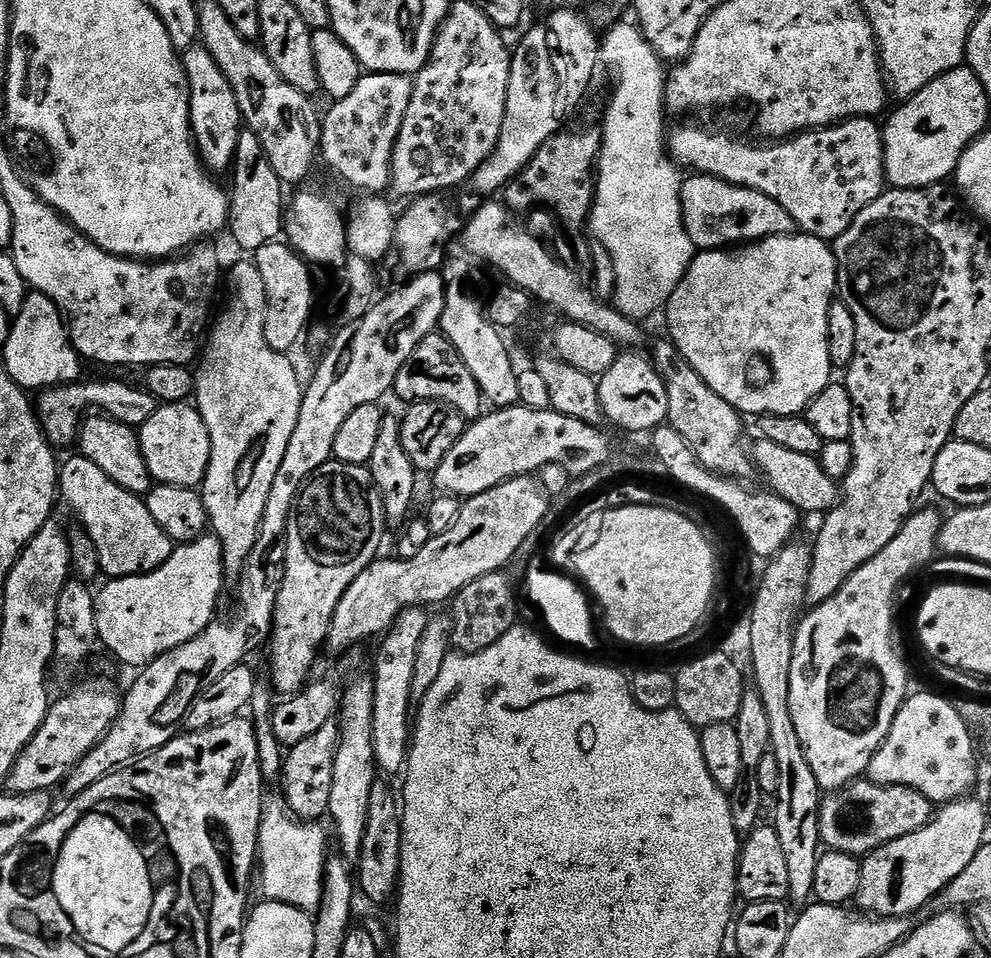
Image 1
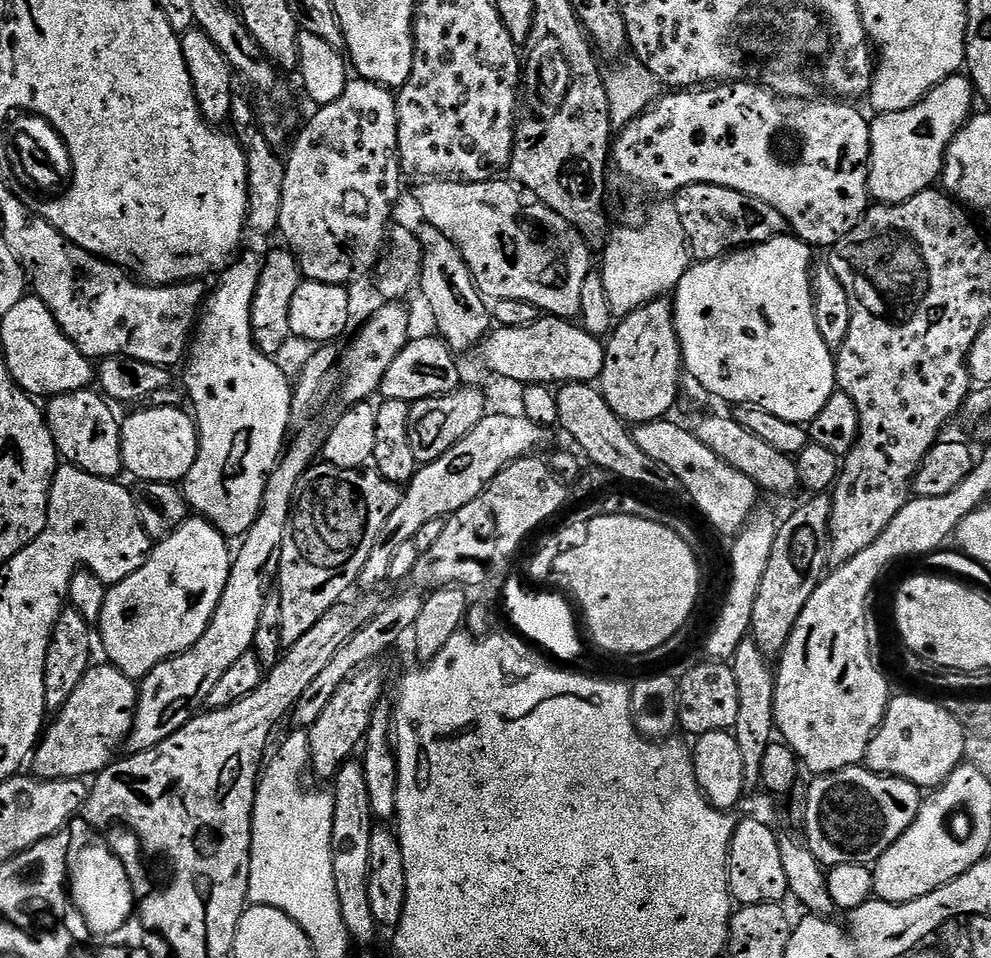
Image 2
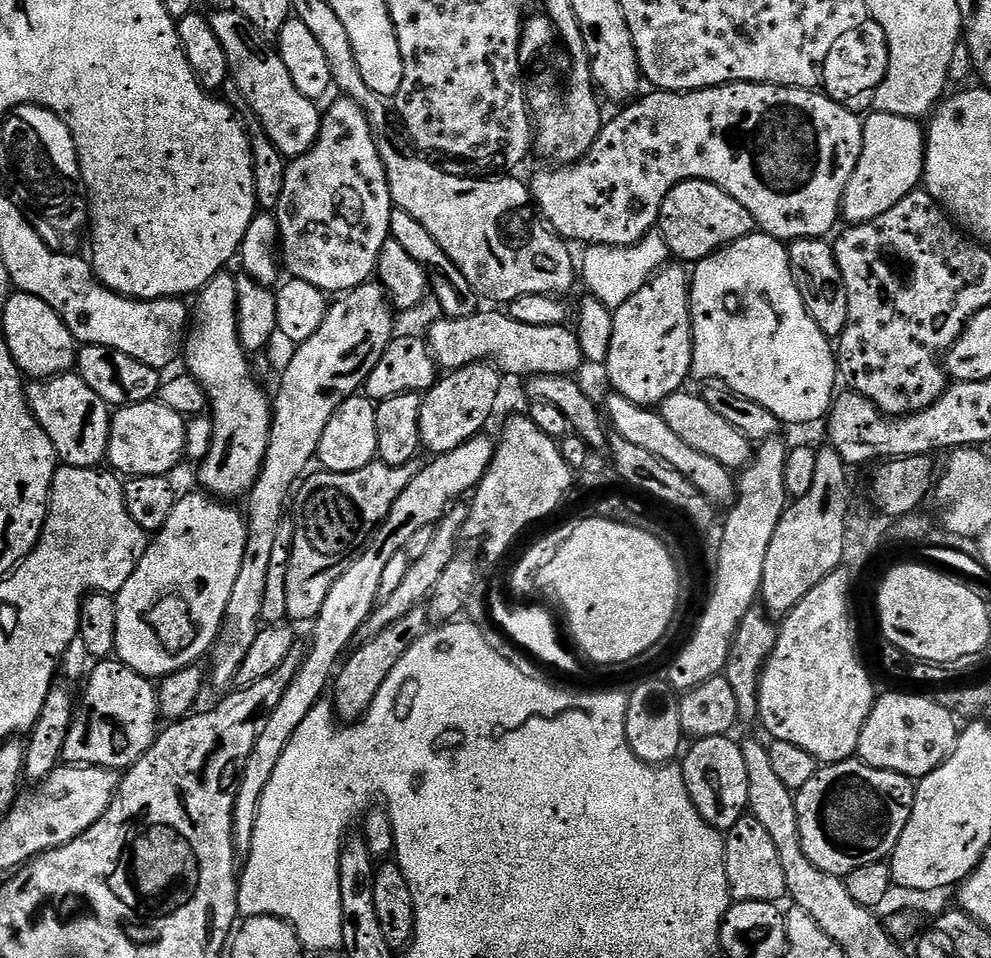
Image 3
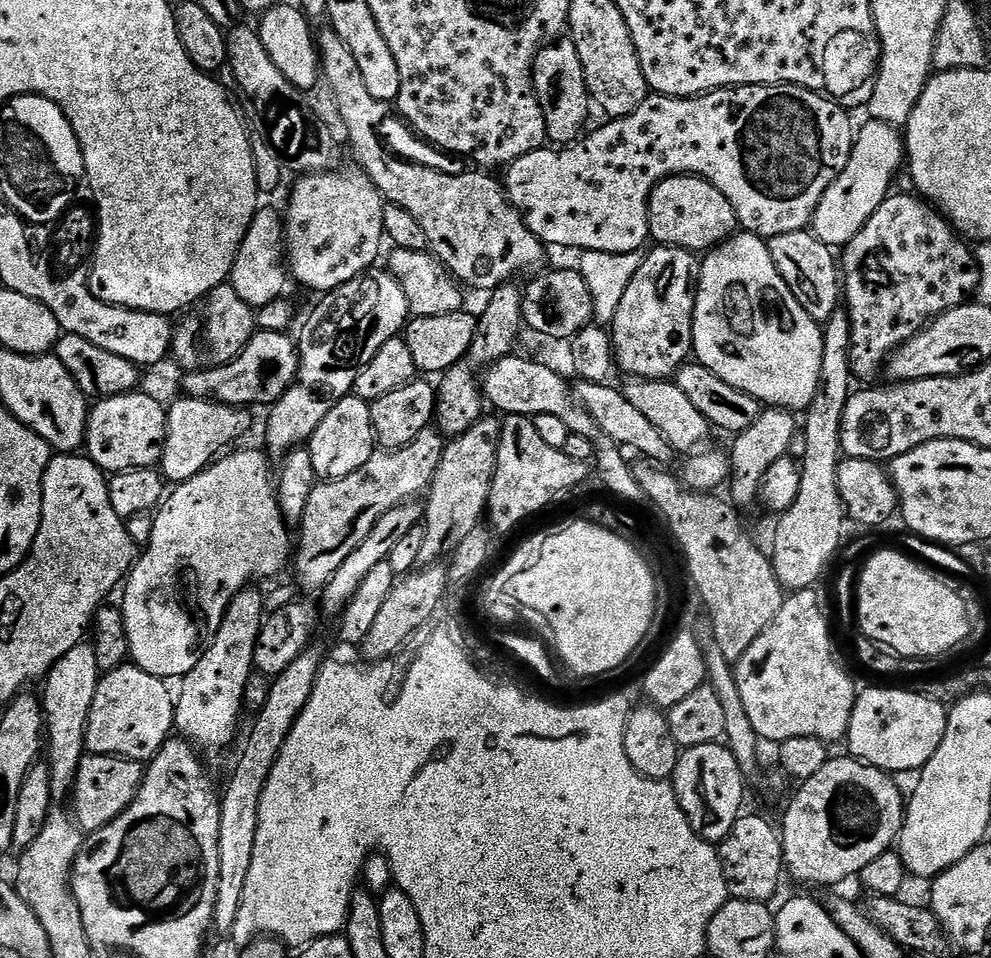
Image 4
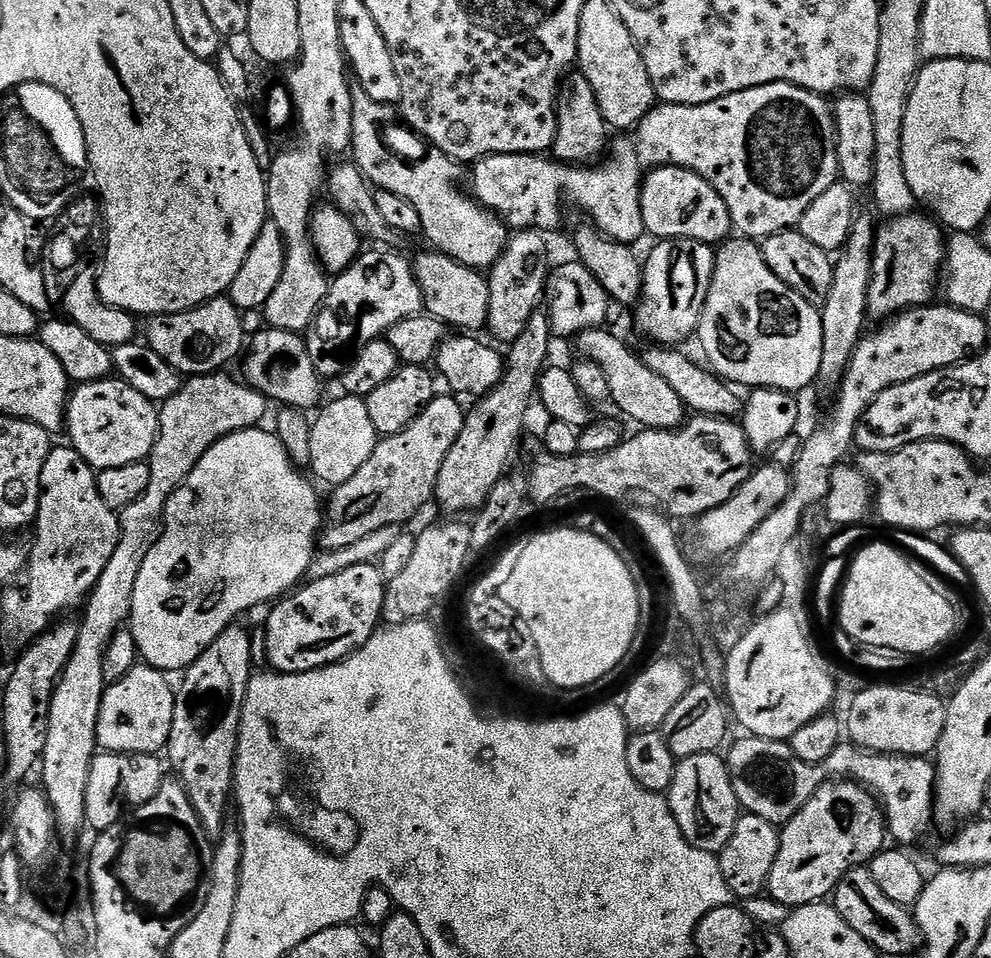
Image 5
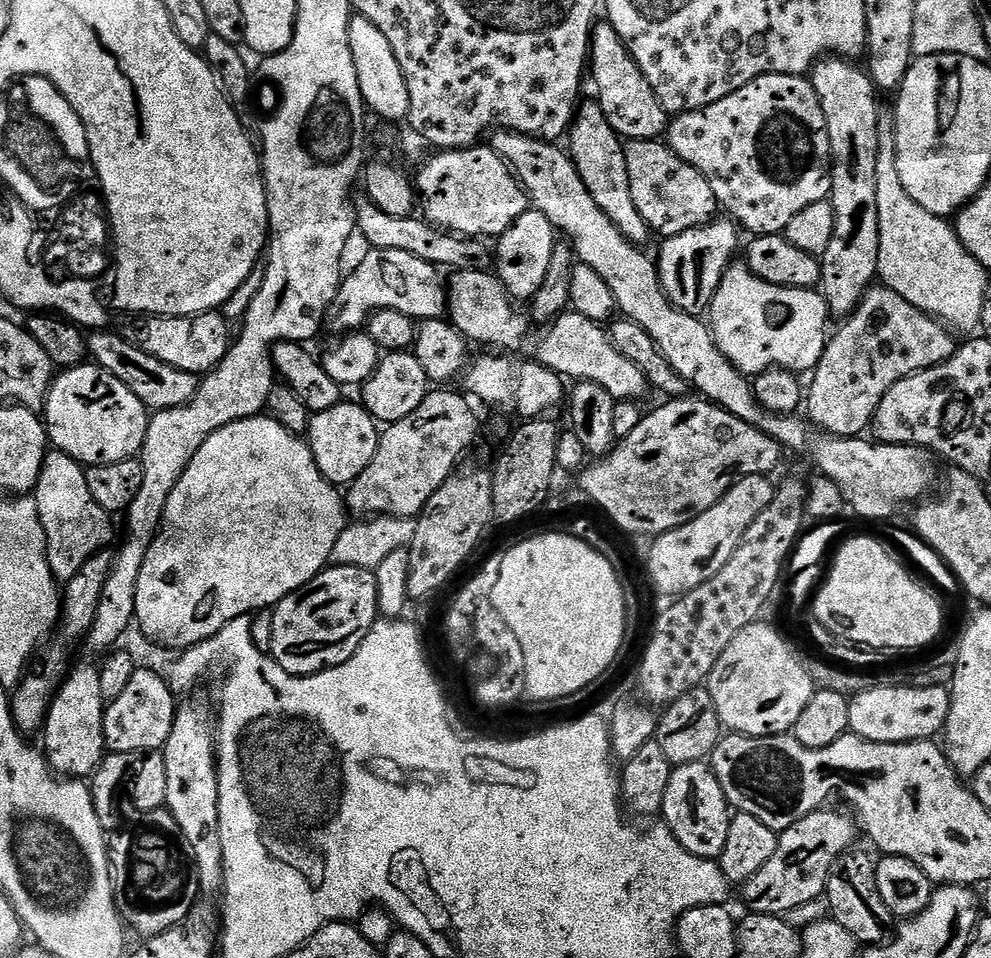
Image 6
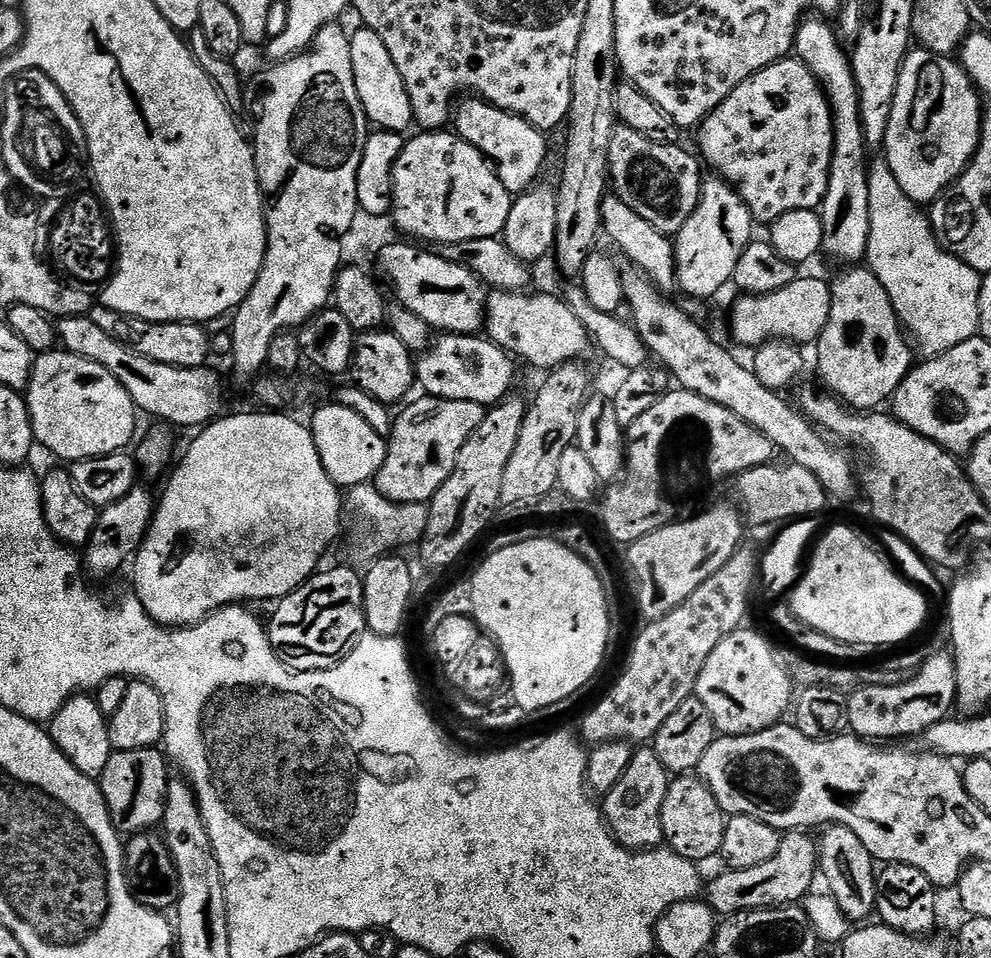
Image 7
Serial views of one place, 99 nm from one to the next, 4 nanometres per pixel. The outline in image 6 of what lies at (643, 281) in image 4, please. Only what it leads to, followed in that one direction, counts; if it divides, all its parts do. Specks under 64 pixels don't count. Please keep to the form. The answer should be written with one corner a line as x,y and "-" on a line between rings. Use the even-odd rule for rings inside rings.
717,219
703,228
686,230
677,236
669,236
663,241
664,245
660,248
660,256
658,255
660,284
668,295
668,301
675,308
700,314
714,298
716,286
724,277
724,270
729,267
733,259
731,256
736,252
737,225
731,219
723,219

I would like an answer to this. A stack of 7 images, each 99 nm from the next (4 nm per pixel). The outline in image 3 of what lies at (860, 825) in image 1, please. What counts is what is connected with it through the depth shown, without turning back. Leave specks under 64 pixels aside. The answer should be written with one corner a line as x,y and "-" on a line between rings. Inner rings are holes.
858,758
817,767
814,778
810,778
810,782
795,793
798,830
806,858
810,858
818,870
826,870
826,874
841,878
858,870
858,866
887,861
896,849
898,838
902,838
902,830
906,830
906,822
910,822
915,797
916,784
909,777
890,770
878,770

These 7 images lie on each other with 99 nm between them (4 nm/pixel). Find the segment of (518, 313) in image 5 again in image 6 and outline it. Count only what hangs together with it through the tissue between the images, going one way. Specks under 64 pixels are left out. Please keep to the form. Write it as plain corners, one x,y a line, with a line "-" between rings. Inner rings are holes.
529,210
514,222
510,230
506,230
498,237
497,248
494,248
494,272
500,277
504,288
513,301
531,301
533,296
546,282
546,274
550,270
550,258
554,254
558,243
556,228
541,212

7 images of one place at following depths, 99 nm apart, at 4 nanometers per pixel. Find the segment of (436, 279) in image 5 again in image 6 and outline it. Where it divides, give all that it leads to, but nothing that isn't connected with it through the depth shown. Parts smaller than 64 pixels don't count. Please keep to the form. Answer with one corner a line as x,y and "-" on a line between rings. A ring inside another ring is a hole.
456,270
451,276
446,288
446,312
452,327
457,328
465,340
473,345
493,344
496,347
493,349
508,350
504,348
516,348
527,338
529,317
525,313
524,317
516,309
519,307
509,296
499,276
488,270
482,272

